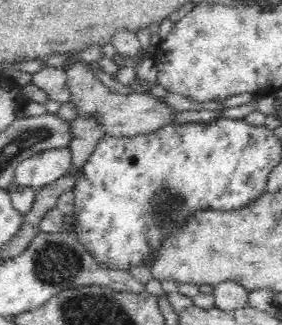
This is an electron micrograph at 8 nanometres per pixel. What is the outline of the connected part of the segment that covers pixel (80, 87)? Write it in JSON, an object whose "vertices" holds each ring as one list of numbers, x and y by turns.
{"vertices":[[88,64,71,65,65,69,67,87,71,90,71,103,76,115,93,114,101,120,106,135,113,137,129,137,135,135,152,135,164,126,176,121,174,111,169,103,163,103,161,97,154,96,149,91,141,93,121,94,109,90]]}

